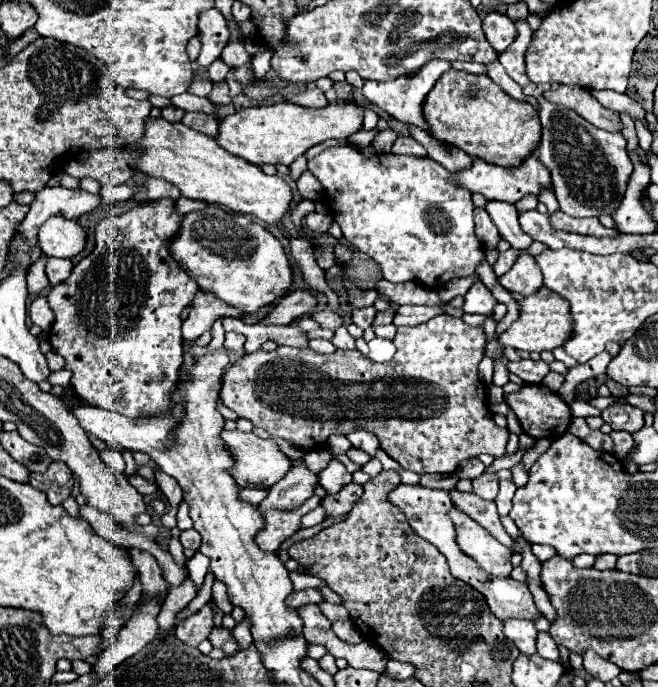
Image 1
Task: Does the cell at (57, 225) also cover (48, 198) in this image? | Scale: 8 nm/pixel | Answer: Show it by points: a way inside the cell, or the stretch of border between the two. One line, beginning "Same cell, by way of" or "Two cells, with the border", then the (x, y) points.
Two cells, with the border (43, 253), (37, 245), (37, 235), (40, 226), (48, 218), (64, 215), (70, 220), (77, 220)

